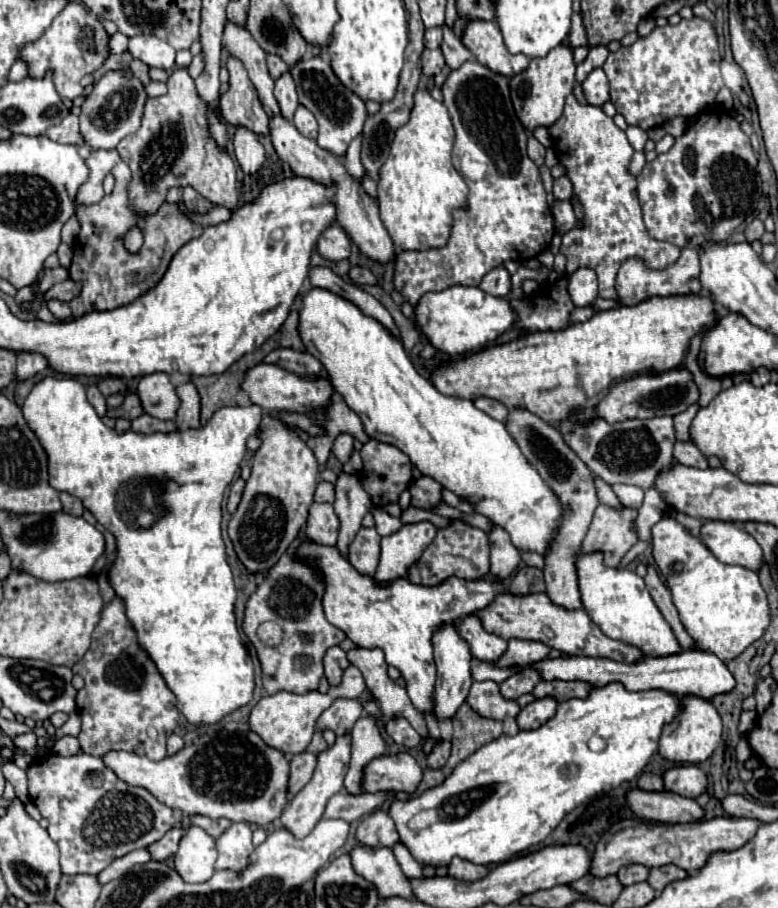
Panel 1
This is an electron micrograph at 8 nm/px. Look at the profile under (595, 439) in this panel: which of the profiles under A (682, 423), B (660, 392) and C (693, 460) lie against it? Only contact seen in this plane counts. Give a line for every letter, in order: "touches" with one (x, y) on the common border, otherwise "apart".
A: touches (675, 428)
B: touches (631, 418)
C: touches (673, 451)

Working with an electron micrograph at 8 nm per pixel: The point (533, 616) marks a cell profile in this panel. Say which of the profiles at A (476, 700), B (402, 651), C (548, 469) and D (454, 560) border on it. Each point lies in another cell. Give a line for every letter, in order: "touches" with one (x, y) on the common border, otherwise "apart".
A: apart
B: touches (490, 602)
C: touches (558, 604)
D: apart

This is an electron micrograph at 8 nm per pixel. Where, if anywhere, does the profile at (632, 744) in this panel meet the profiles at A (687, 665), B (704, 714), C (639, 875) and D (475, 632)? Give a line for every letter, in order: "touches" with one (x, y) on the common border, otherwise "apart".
A: touches (637, 690)
B: touches (667, 723)
C: apart
D: apart

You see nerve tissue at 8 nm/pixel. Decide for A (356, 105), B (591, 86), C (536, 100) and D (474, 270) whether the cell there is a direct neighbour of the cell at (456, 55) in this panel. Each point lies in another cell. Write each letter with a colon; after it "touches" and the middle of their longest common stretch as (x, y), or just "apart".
A: apart
B: apart
C: apart
D: touches (462, 62)

